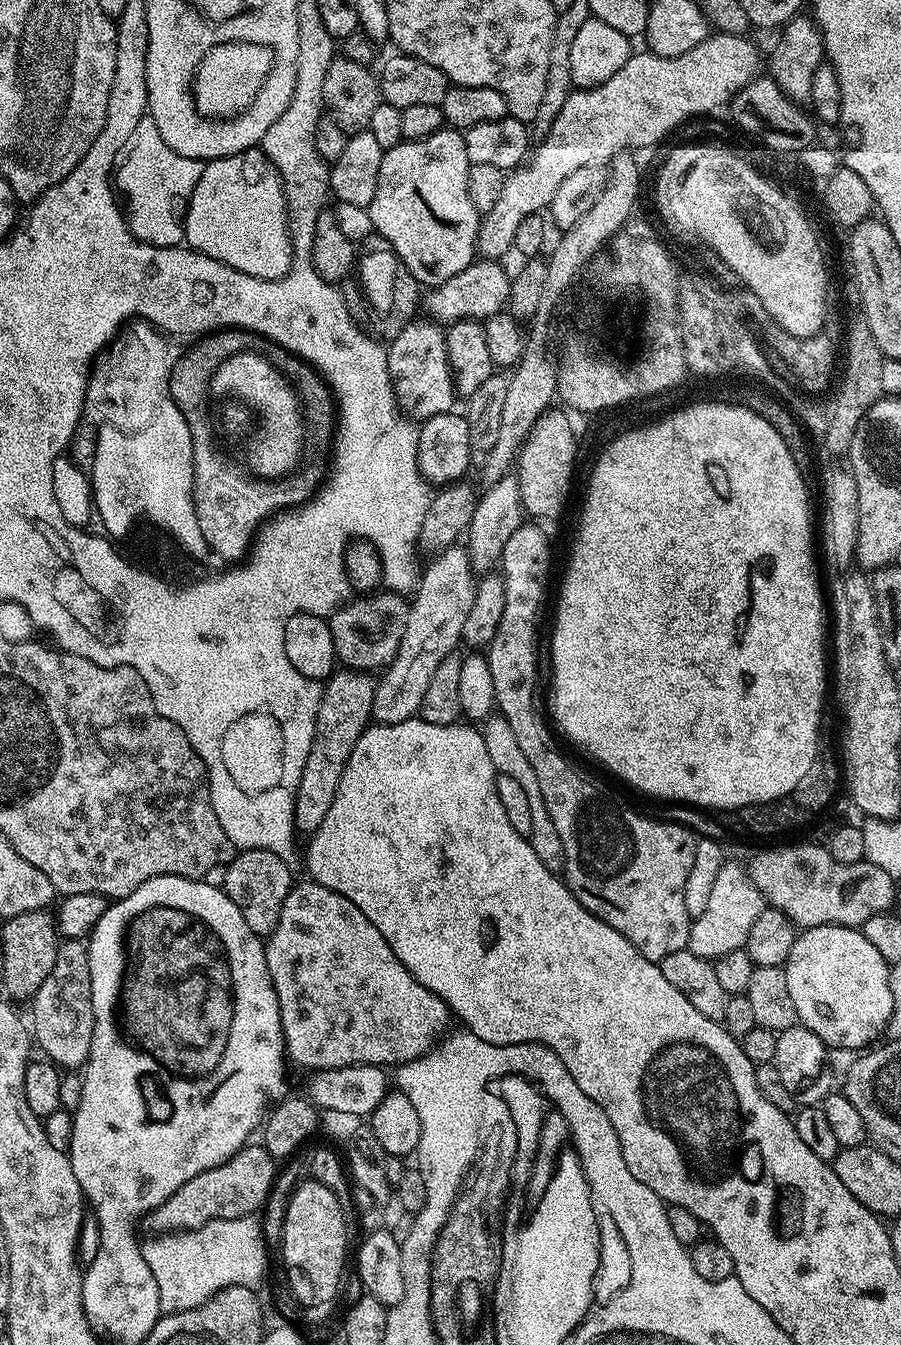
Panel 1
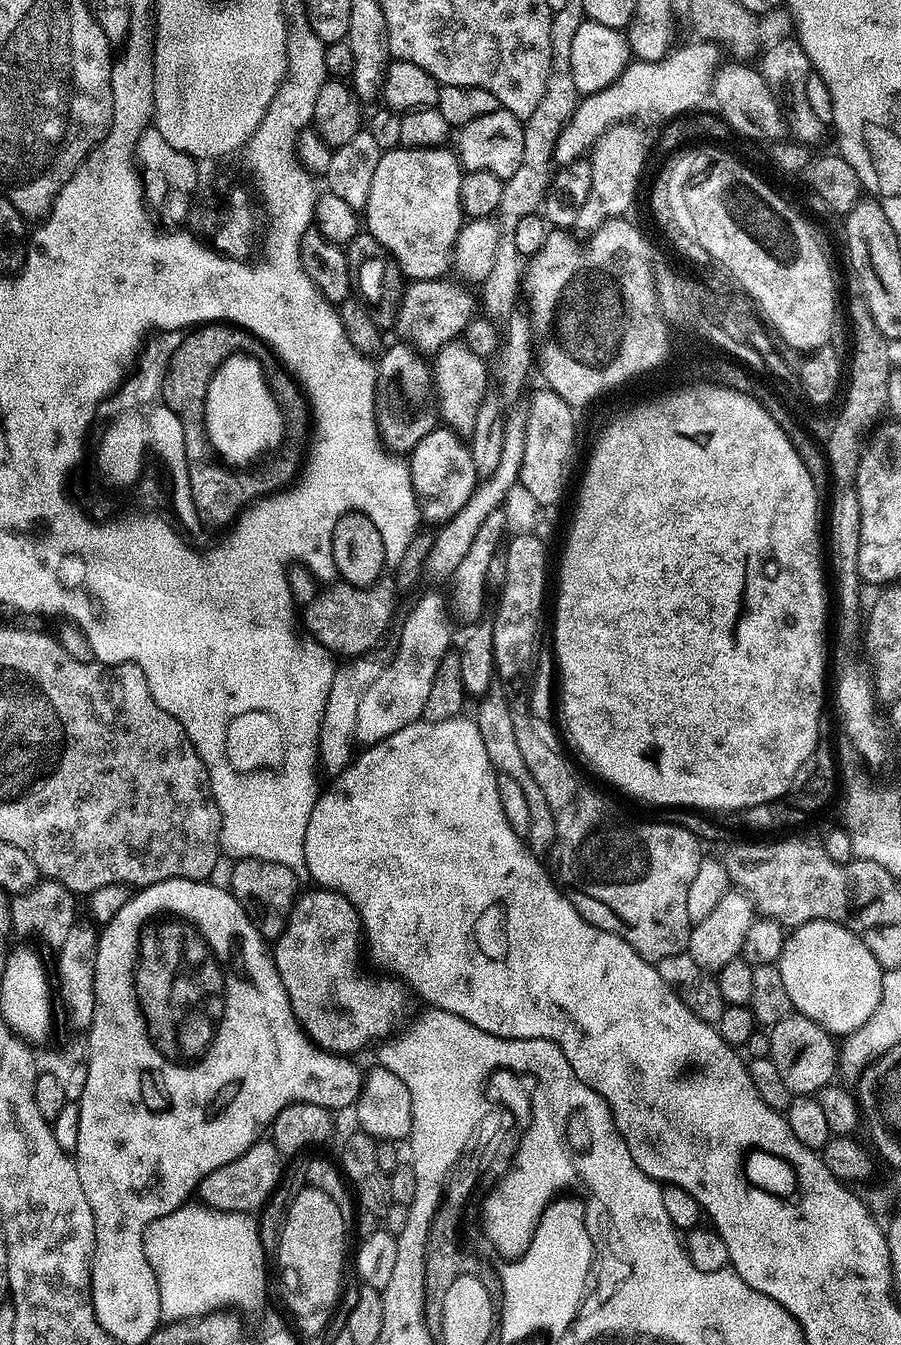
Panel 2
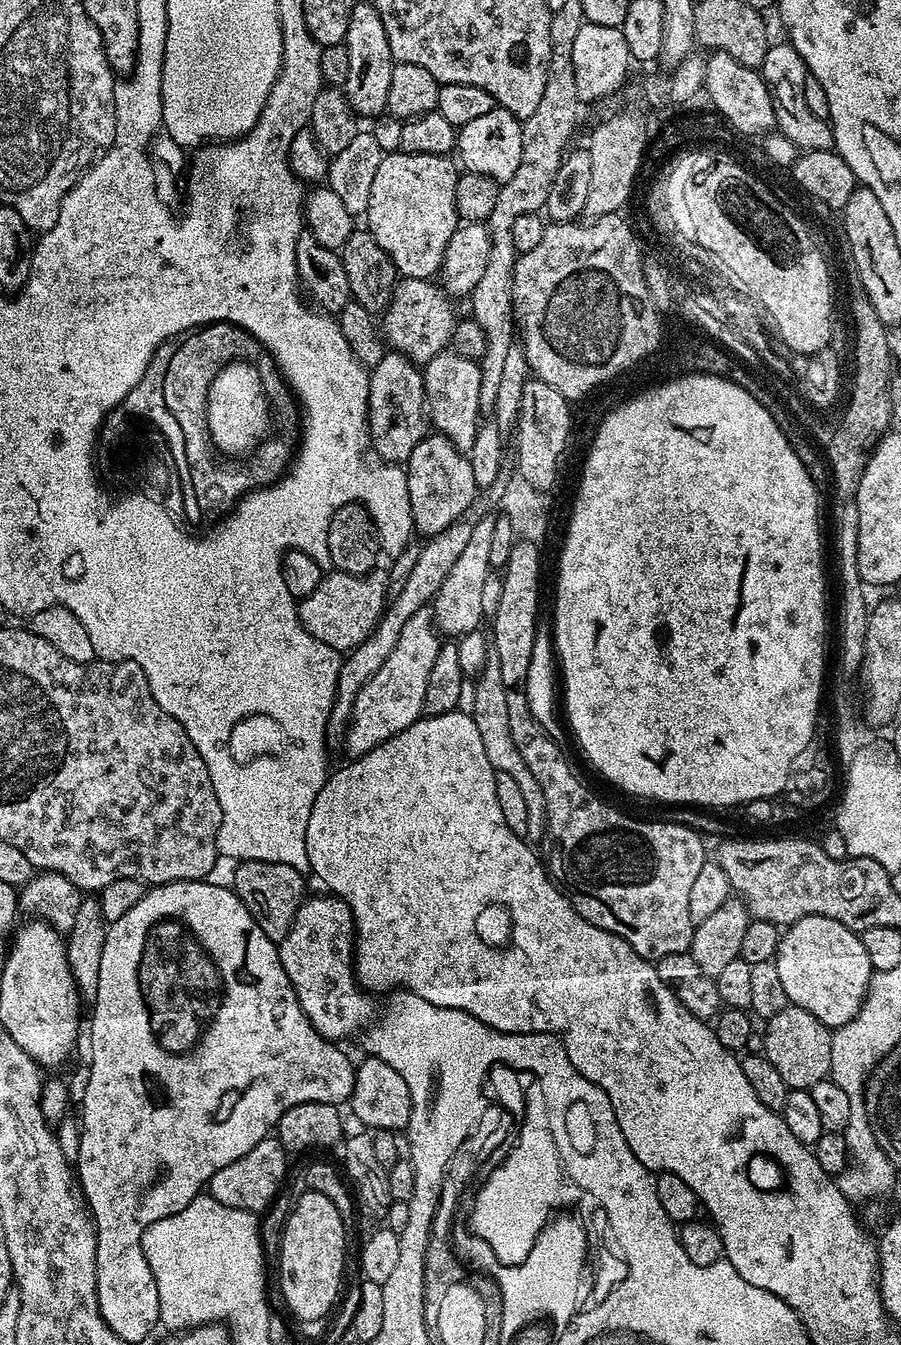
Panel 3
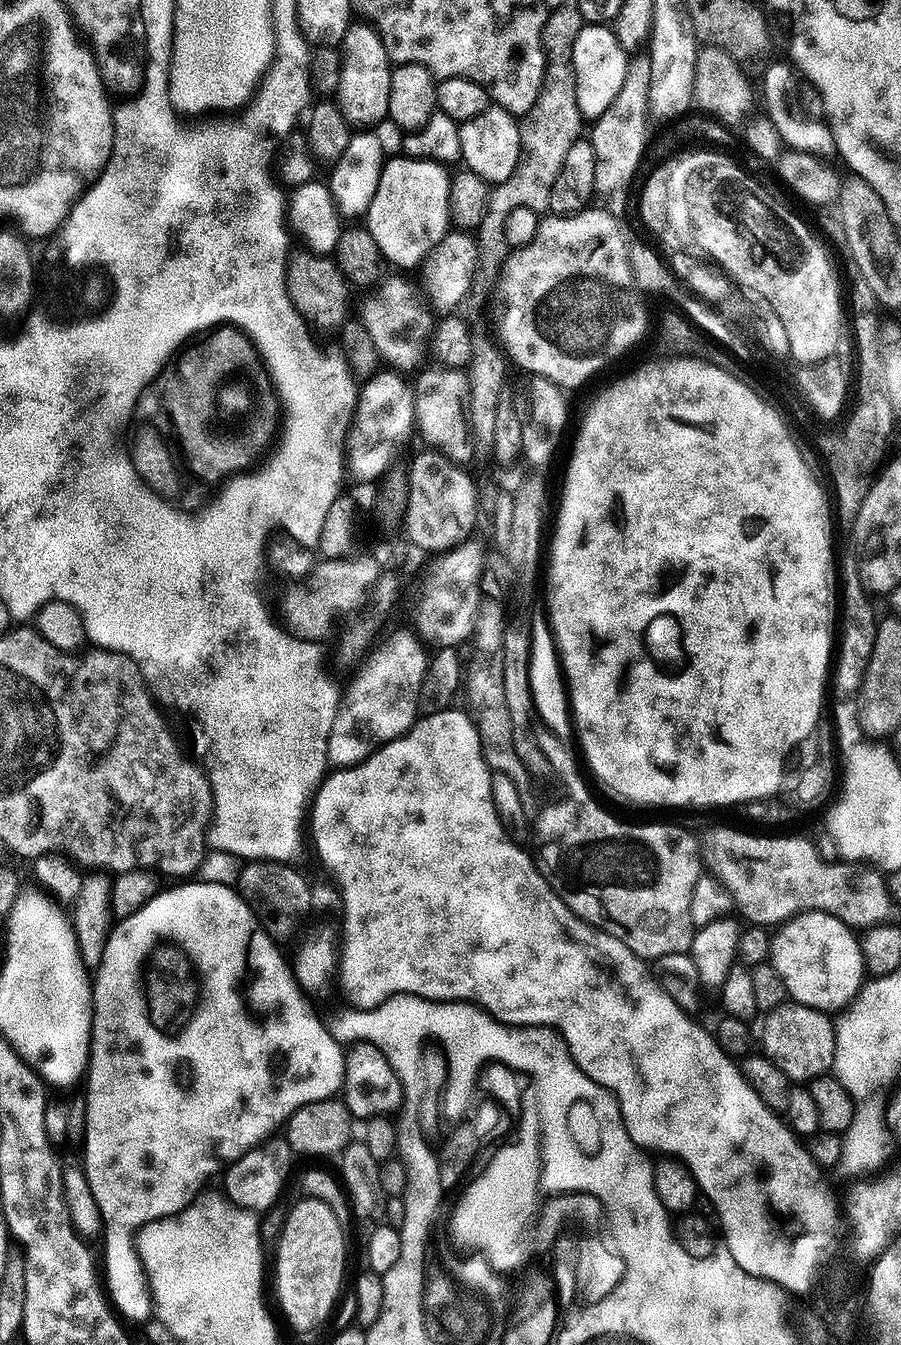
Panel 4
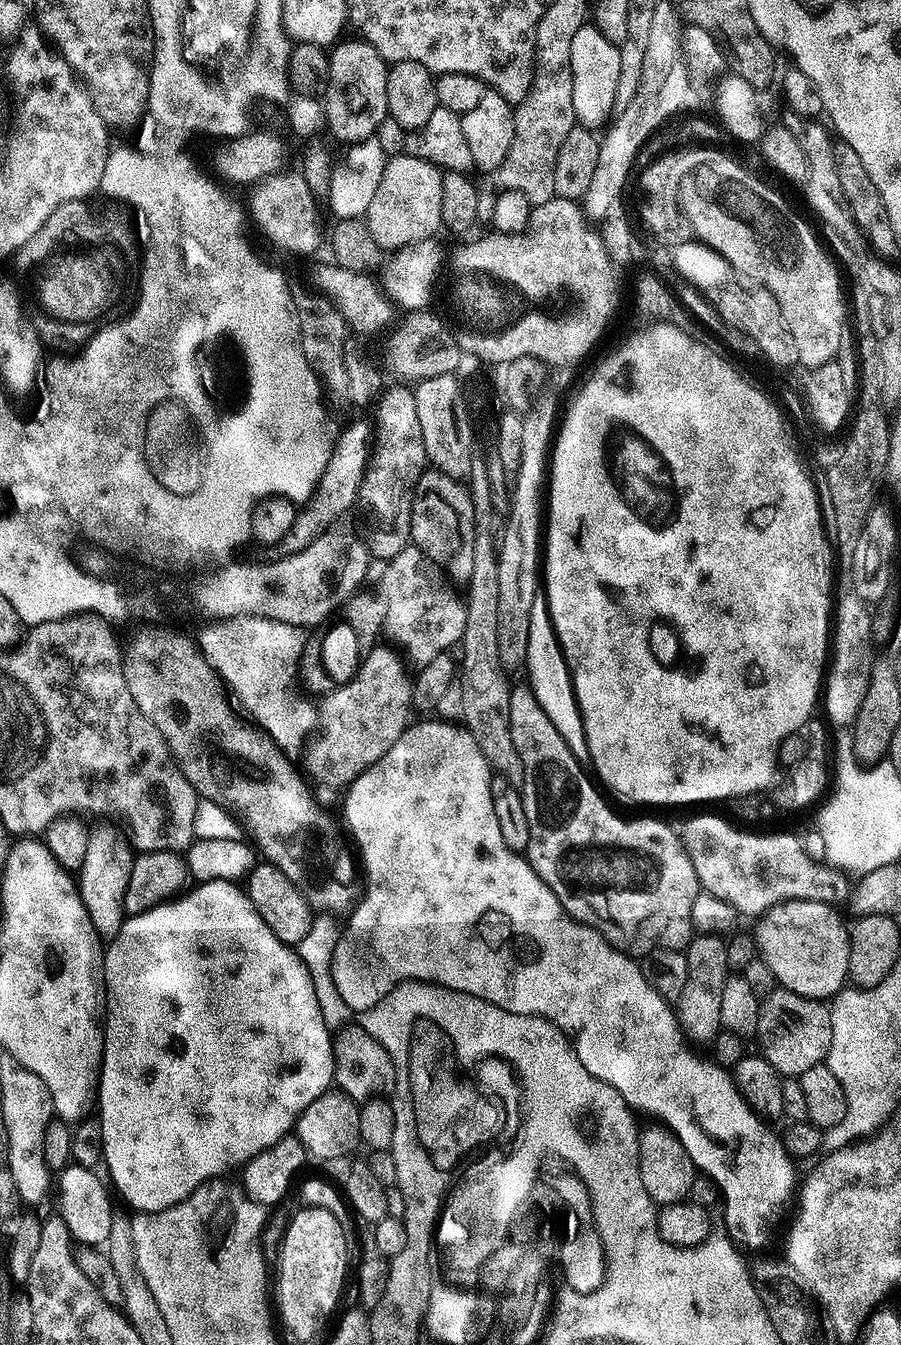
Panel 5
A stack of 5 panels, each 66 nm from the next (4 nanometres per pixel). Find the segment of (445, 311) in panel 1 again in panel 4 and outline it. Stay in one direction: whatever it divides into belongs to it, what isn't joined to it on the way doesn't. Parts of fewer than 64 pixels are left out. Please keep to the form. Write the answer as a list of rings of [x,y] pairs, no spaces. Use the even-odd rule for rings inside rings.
[[[392,276],[389,280],[381,279],[369,292],[372,293],[360,304],[358,319],[370,334],[374,350],[389,369],[399,370],[404,374],[415,373],[421,367],[422,346],[424,344],[425,347],[434,326],[433,313],[418,294],[416,297],[411,286],[400,276]]]

